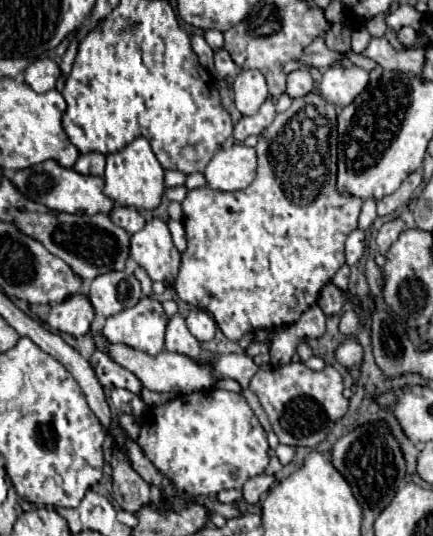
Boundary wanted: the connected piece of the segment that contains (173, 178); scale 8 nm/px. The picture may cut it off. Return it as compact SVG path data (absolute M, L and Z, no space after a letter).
M165 170L165 186L179 186L185 184L187 174L179 172L179 170Z

